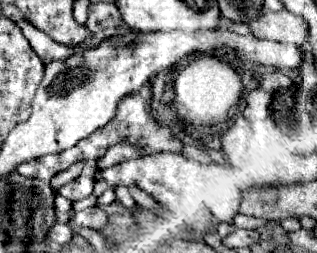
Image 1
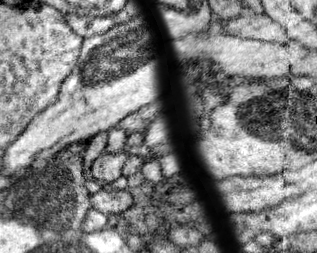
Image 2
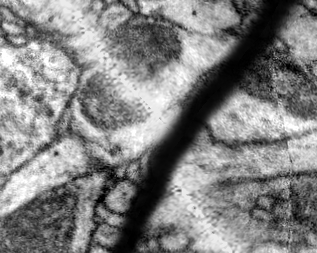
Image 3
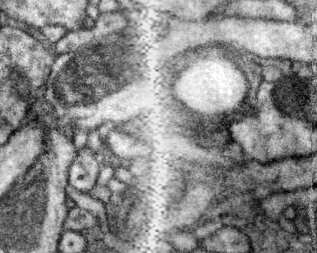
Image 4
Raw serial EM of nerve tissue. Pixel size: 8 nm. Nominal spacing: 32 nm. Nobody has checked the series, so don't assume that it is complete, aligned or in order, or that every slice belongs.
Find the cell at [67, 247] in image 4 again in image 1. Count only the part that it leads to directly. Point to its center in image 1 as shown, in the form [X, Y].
[61, 234]

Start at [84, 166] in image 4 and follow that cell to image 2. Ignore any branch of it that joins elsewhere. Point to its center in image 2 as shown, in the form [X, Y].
[107, 169]

